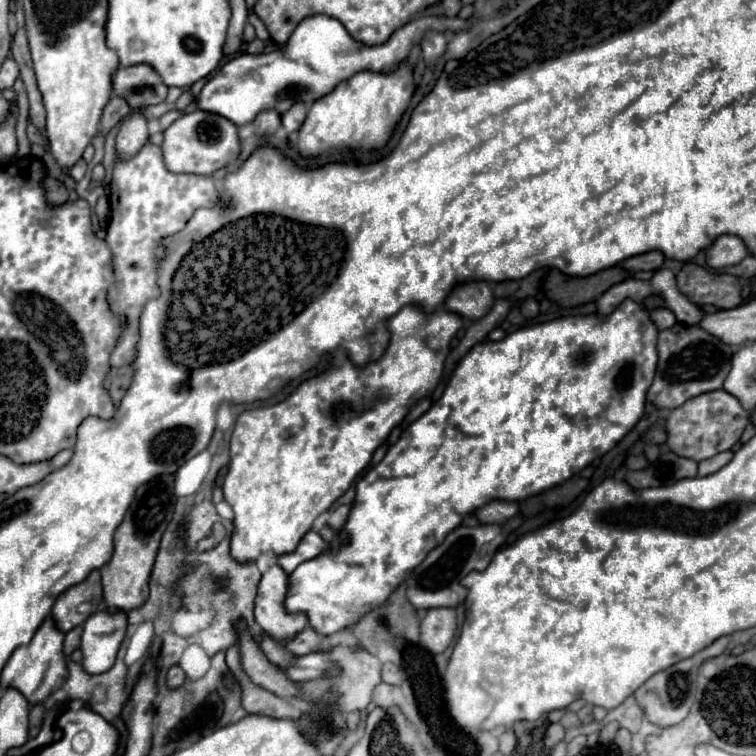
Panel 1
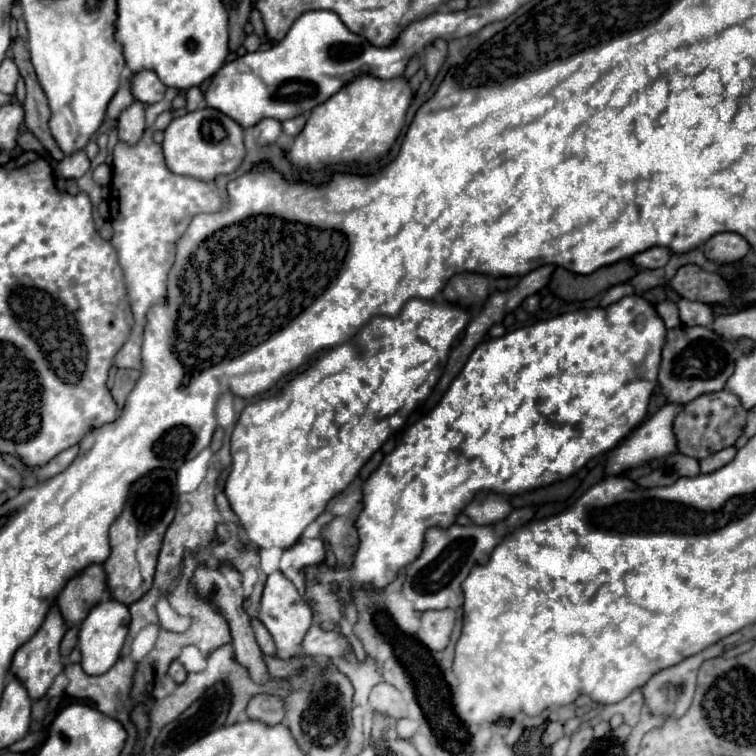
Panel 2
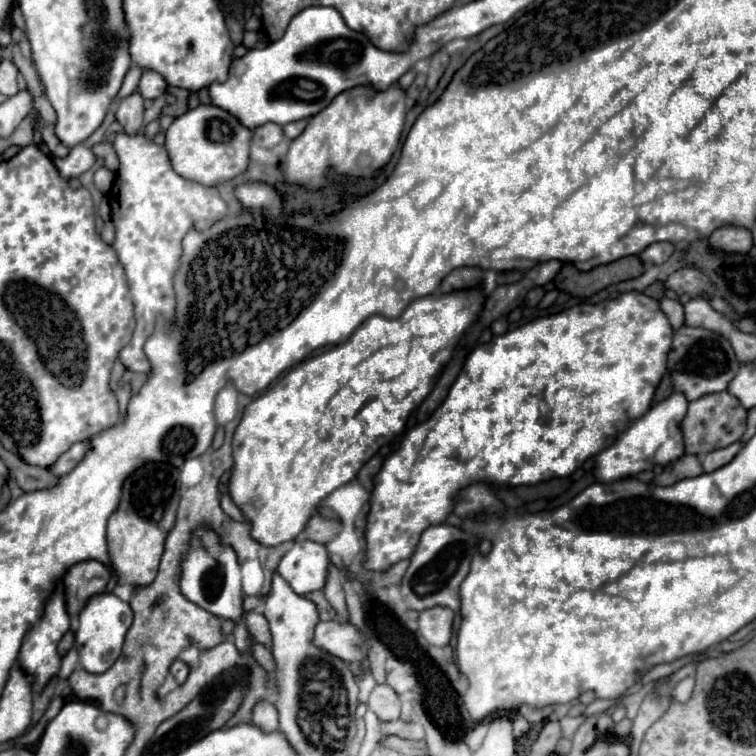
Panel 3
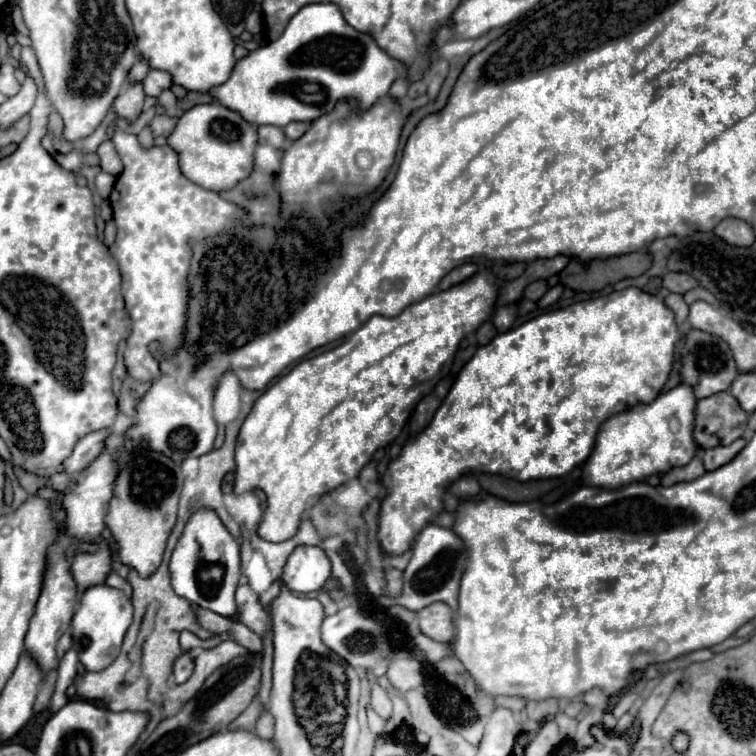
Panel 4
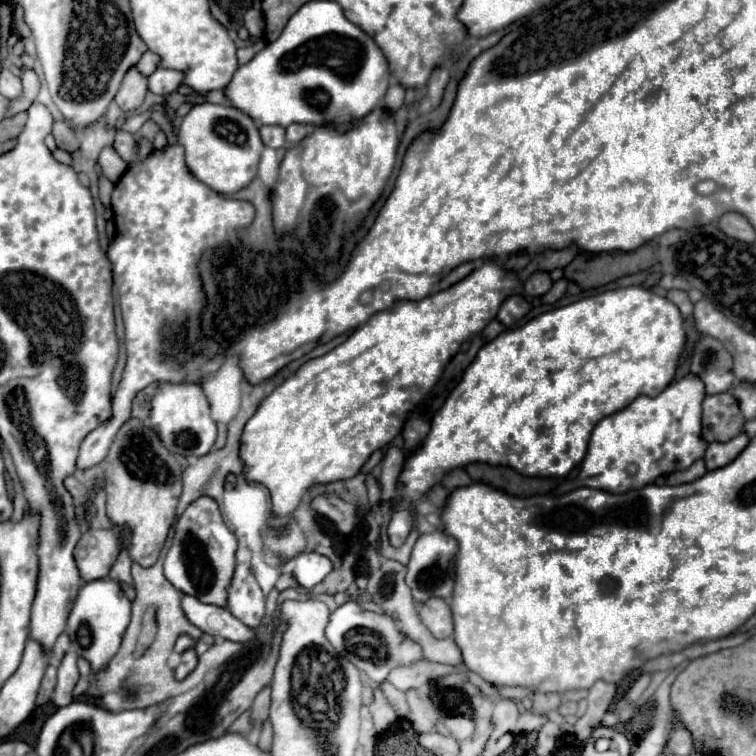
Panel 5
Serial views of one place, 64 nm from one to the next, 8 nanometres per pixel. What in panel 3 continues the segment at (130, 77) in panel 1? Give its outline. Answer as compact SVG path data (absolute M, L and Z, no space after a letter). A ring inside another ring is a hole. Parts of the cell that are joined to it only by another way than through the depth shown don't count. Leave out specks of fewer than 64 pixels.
M146 70L142 80L140 80L140 84L138 84L138 92L144 98L150 98L150 100L160 98L166 92L166 88L168 88L166 80L158 72L154 72L154 70Z

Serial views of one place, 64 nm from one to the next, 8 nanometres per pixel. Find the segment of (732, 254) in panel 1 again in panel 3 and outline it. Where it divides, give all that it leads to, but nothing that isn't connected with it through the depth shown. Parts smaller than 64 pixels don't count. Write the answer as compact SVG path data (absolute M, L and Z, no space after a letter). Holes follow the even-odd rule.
M728 224L712 232L710 244L716 244L716 248L728 248L728 252L748 252L752 248L752 234L746 228Z

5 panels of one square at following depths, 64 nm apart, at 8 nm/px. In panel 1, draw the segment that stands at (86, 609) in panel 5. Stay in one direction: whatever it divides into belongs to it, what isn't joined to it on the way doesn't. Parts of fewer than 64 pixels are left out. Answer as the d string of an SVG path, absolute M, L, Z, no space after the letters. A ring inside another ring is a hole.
M124 610L94 612L84 622L82 632L82 666L88 674L102 674L112 668L118 648L126 636L128 616Z

